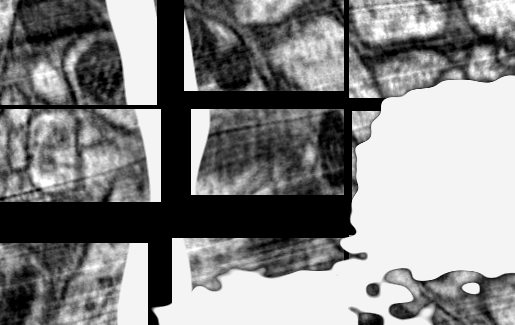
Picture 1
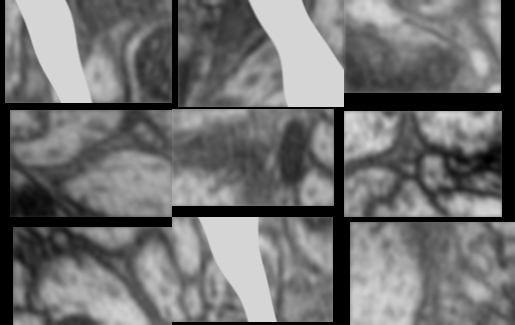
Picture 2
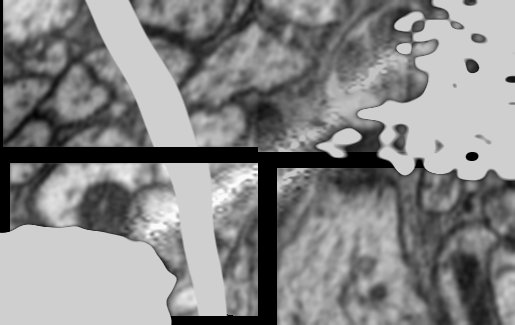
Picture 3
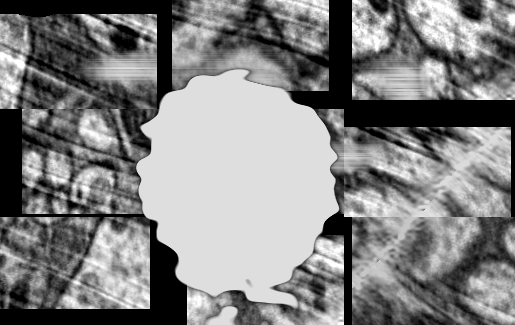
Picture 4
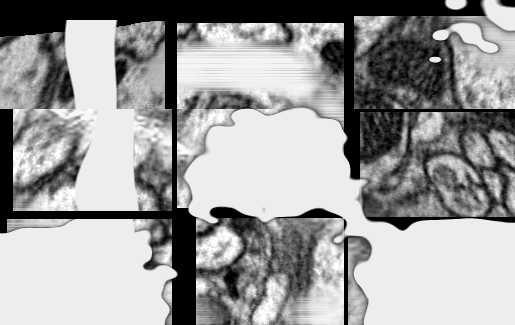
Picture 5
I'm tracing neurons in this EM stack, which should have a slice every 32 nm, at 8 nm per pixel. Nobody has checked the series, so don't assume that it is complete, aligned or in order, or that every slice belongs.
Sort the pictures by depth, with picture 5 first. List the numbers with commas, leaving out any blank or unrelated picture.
5, 4, 2, 1, 3

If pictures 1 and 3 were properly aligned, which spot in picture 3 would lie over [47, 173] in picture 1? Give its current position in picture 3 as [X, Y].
[445, 193]

